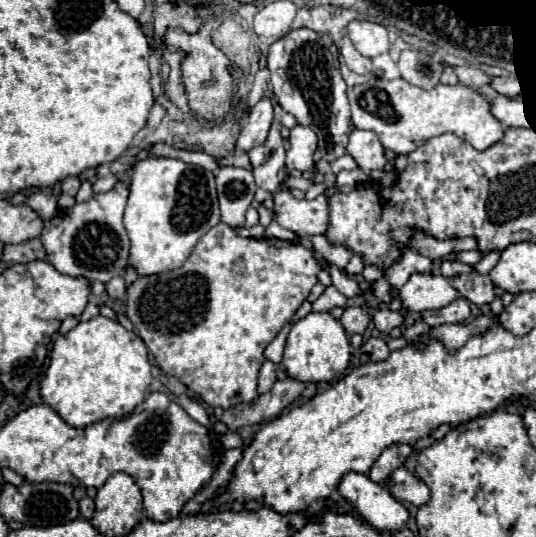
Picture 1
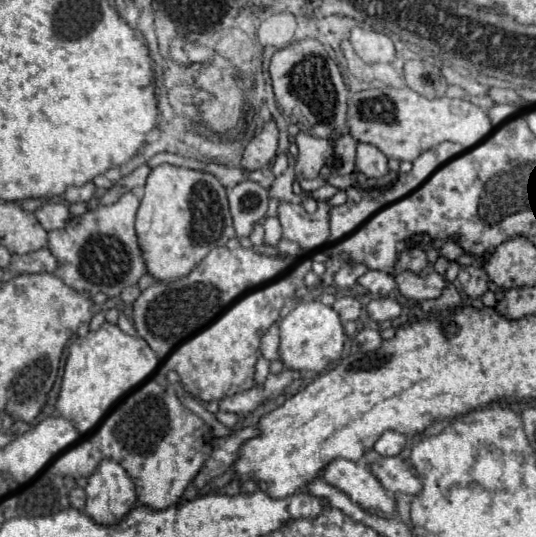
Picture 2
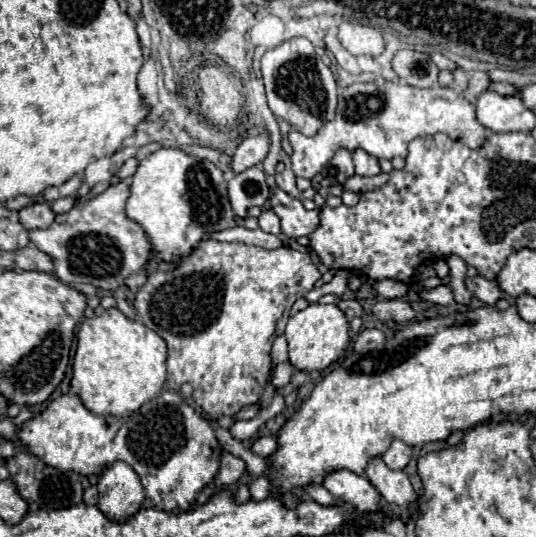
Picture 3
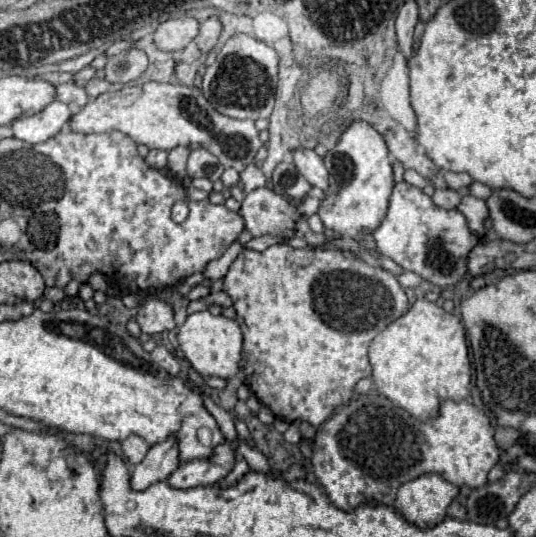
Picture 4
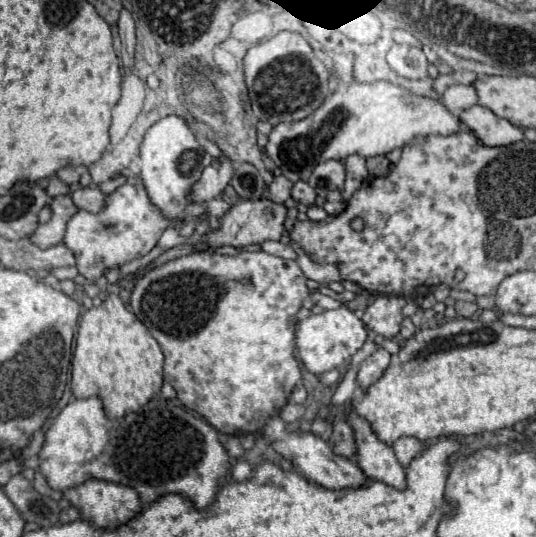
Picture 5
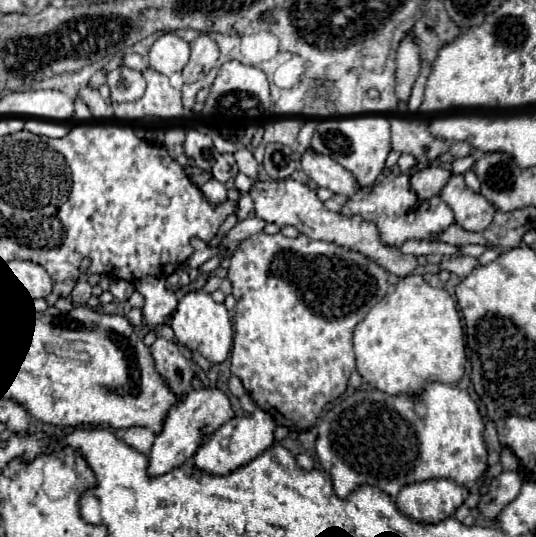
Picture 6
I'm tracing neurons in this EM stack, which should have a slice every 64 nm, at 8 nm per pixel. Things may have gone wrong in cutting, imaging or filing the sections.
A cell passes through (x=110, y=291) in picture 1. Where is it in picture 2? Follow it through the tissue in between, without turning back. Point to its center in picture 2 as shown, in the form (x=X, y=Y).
(x=129, y=297)

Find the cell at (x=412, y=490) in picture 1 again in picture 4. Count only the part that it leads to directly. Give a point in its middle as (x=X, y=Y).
(x=161, y=460)

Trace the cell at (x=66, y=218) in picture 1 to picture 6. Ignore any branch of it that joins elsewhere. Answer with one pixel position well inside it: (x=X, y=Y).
(x=390, y=202)

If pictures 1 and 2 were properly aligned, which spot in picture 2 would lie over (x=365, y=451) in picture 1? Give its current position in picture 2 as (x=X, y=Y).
(x=357, y=440)

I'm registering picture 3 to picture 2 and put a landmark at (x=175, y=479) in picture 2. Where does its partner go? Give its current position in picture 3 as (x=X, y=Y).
(x=182, y=487)

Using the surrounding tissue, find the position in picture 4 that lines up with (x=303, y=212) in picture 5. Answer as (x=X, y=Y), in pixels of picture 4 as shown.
(x=229, y=202)

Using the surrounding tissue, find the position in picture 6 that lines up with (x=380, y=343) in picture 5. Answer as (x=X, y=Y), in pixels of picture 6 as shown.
(x=163, y=331)

